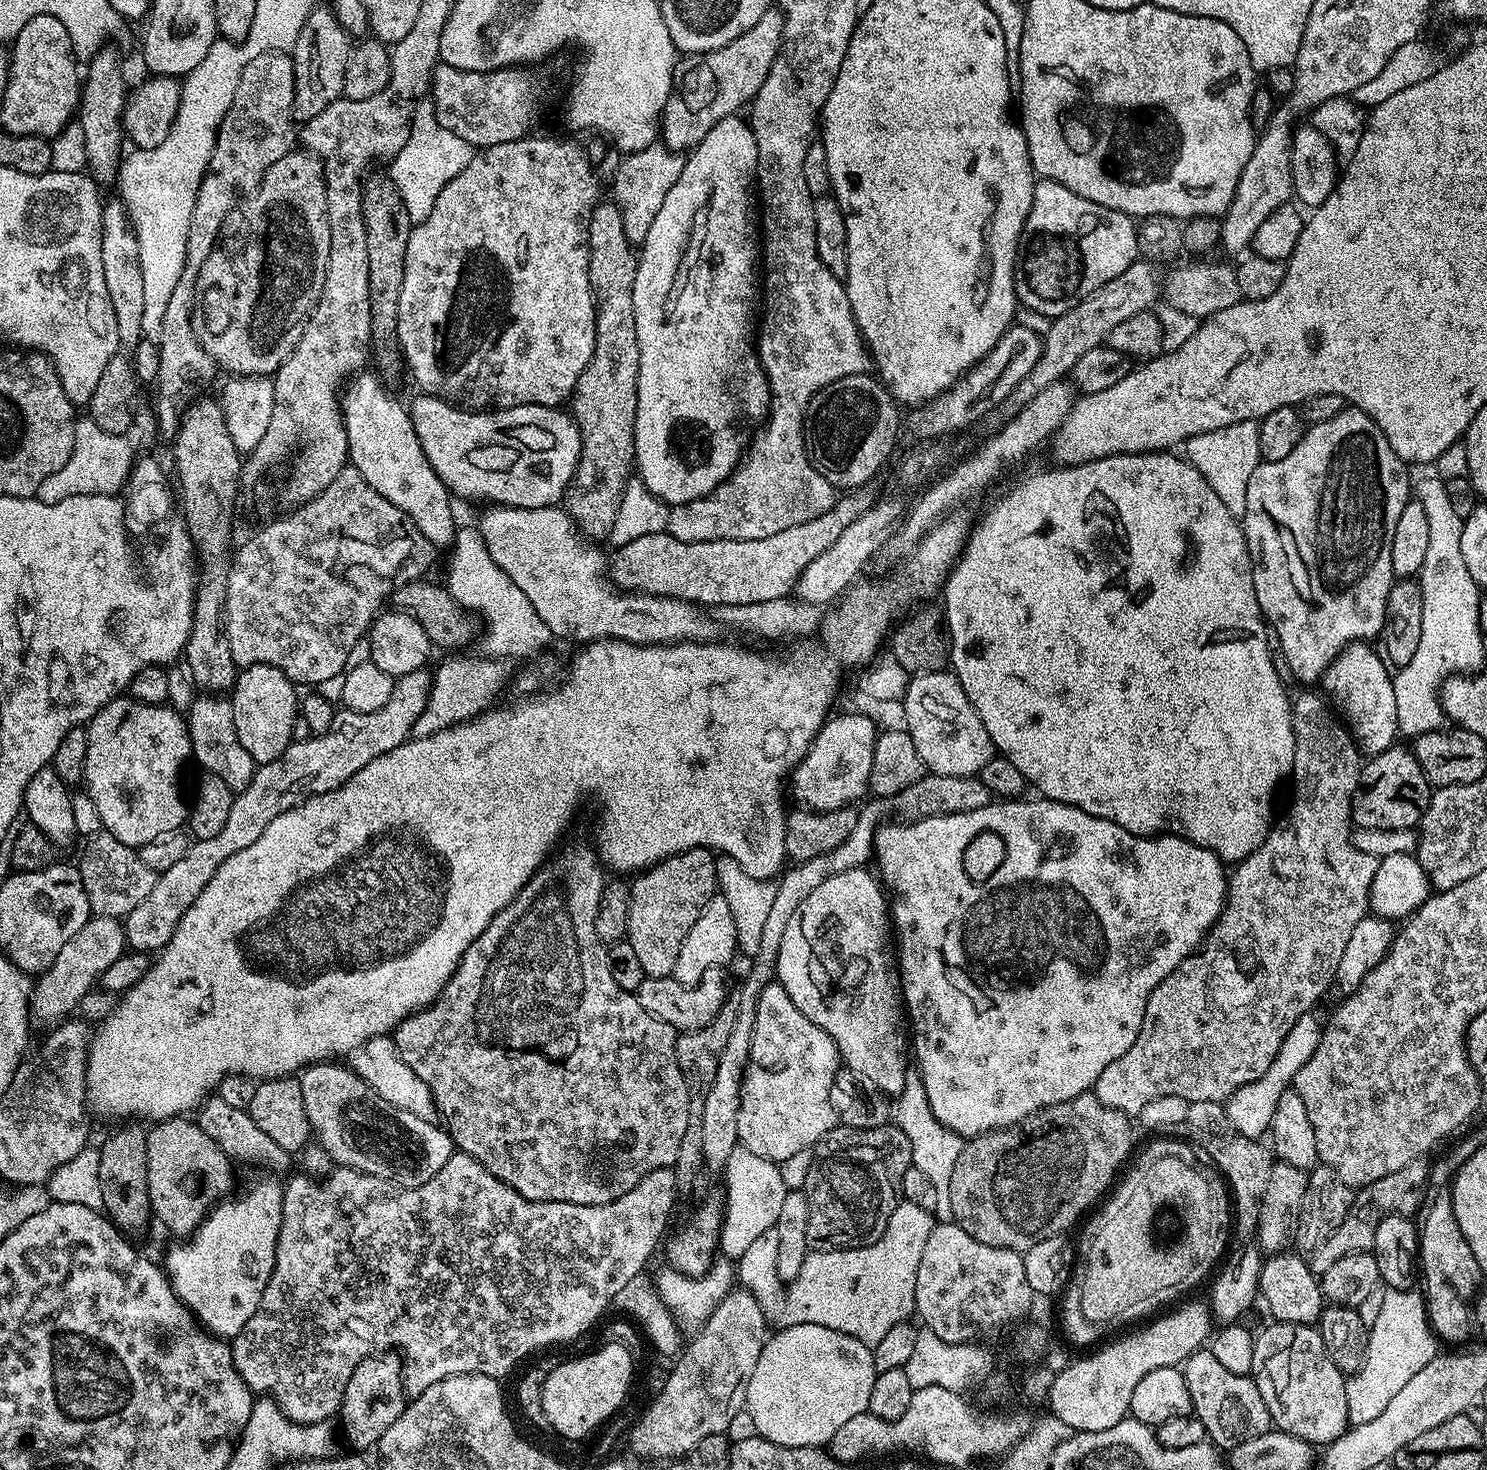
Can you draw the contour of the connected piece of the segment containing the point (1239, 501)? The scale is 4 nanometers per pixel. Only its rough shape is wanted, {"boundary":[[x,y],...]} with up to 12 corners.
{"boundary":[[1255,420],[1198,434],[1183,455],[1230,514],[1262,463]]}

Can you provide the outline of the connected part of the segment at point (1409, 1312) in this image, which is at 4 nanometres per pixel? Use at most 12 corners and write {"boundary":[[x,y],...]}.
{"boundary":[[1389,1287],[1357,1390],[1380,1410],[1438,1352],[1425,1297]]}

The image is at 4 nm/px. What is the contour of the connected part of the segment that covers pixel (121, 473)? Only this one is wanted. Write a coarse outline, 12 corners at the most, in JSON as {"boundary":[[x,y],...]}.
{"boundary":[[91,417],[75,426],[74,450],[35,499],[117,495],[132,472],[125,435]]}

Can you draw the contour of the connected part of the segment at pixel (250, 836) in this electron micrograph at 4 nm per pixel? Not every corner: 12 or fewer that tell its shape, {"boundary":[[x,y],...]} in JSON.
{"boundary":[[433,673],[399,677],[380,710],[337,711],[233,795],[214,838],[123,917],[127,947],[165,948],[230,854],[278,814],[409,739]]}

